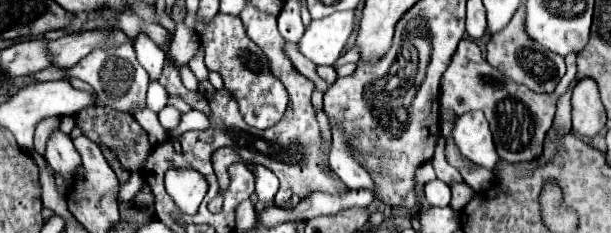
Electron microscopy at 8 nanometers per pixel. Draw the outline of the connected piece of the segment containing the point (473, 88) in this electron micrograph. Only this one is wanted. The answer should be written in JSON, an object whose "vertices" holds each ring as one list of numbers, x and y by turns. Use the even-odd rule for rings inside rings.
{"vertices":[[462,40,452,56,450,66,442,74,440,82,440,102,444,108,452,108,457,116,467,111,482,110,490,122,496,152,500,160,506,162,532,162,542,154,542,142,552,126,556,102,576,80,576,54,566,56,566,74,552,94,536,94,522,84,504,78,482,58,480,48,472,40]]}

